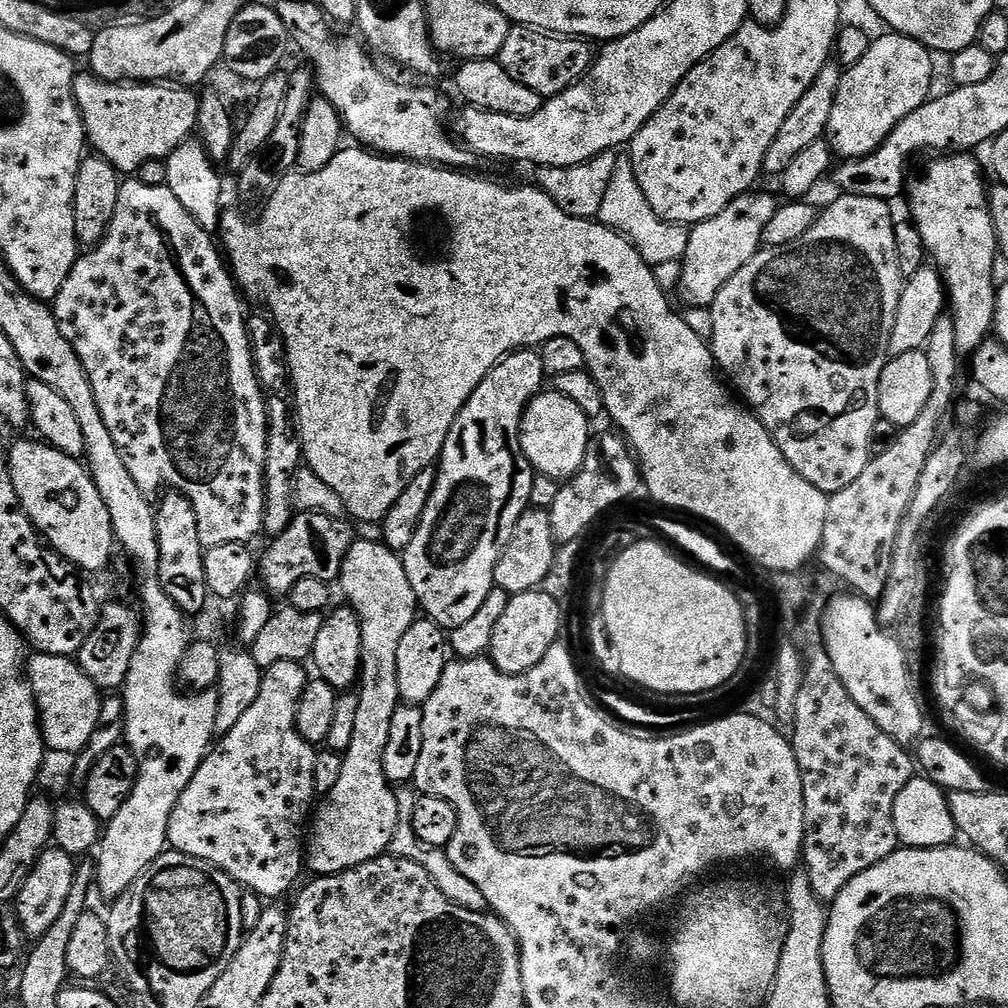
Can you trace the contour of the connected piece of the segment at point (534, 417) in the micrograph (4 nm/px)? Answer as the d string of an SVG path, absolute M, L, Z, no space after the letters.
M544 390L524 407L524 417L520 420L520 445L539 475L564 482L579 472L586 458L590 439L588 424L590 417L576 403L570 402L570 398L555 390Z

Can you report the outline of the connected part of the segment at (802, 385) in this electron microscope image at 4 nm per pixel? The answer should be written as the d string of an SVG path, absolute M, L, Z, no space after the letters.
M840 194L837 197L825 212L821 211L817 215L816 221L810 226L810 230L806 230L806 234L802 234L802 238L777 248L761 247L760 251L754 254L754 258L750 258L746 266L742 266L742 270L738 270L738 274L734 274L734 278L730 278L730 282L726 282L722 290L718 290L714 302L710 305L712 317L710 347L715 367L723 373L726 380L728 375L727 383L733 389L736 387L740 391L739 399L747 405L752 415L760 419L762 426L772 435L788 465L798 474L802 474L802 478L806 478L810 486L818 486L818 490L829 494L846 490L846 486L850 486L850 482L854 482L854 478L858 478L858 474L866 470L870 453L873 451L875 424L882 418L878 406L878 382L889 359L888 339L890 330L894 326L894 314L898 310L902 287L894 242L896 224L894 219L892 220L891 210L888 209L889 201L847 194Z

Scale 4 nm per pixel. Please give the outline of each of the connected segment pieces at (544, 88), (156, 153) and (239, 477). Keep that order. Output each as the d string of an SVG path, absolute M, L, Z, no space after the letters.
M514 26L506 34L506 42L499 54L500 65L514 82L530 86L541 98L557 96L576 83L588 71L594 59L594 48L589 41L578 36L557 36L554 32L541 32L538 28Z
M81 71L74 78L74 98L84 119L84 134L91 151L110 161L121 174L136 174L146 162L167 160L168 155L183 140L195 133L199 95L184 86L169 86L164 82L113 82L99 80L91 71Z
M138 178L125 179L118 190L118 206L114 206L114 218L106 234L99 244L85 251L88 252L85 256L84 253L77 255L76 265L70 270L66 282L62 282L62 290L58 290L54 301L60 332L82 362L86 378L90 378L90 390L94 390L94 402L98 402L102 422L118 448L118 454L122 454L122 462L126 462L126 470L130 470L138 490L145 494L159 493L164 489L181 492L190 506L194 506L194 514L198 514L198 538L206 550L226 546L226 542L248 544L256 535L261 535L264 524L264 462L270 447L268 414L264 410L266 394L253 368L252 345L244 304L240 301L241 293L218 248L216 253L212 239L190 214L186 214L186 206L182 206L182 202L178 202L164 184L146 186L146 182Z

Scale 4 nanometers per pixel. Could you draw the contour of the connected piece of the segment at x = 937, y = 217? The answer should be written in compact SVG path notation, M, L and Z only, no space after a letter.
M940 154L936 161L925 170L924 176L909 183L906 188L908 208L912 211L911 223L916 225L918 234L924 243L927 259L939 272L946 293L946 304L952 308L951 322L956 331L956 351L960 354L971 354L989 339L994 328L996 316L997 285L992 285L992 271L998 261L996 231L992 215L988 209L988 196L984 176L980 173L980 164L972 154Z

